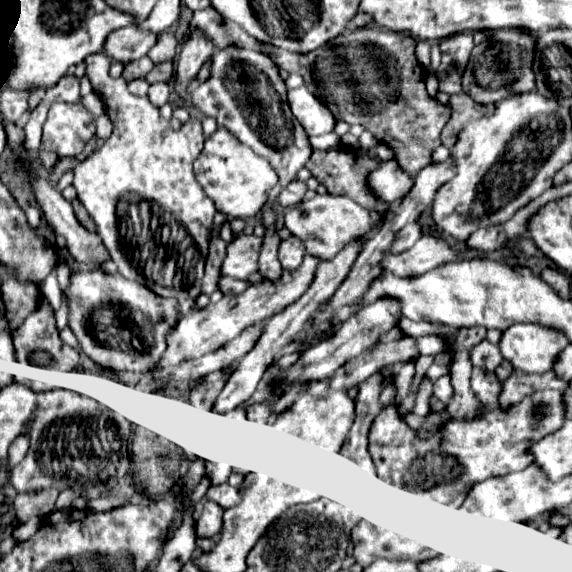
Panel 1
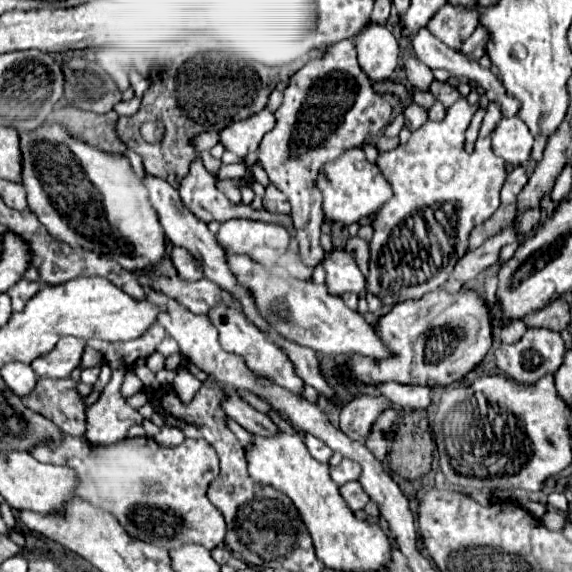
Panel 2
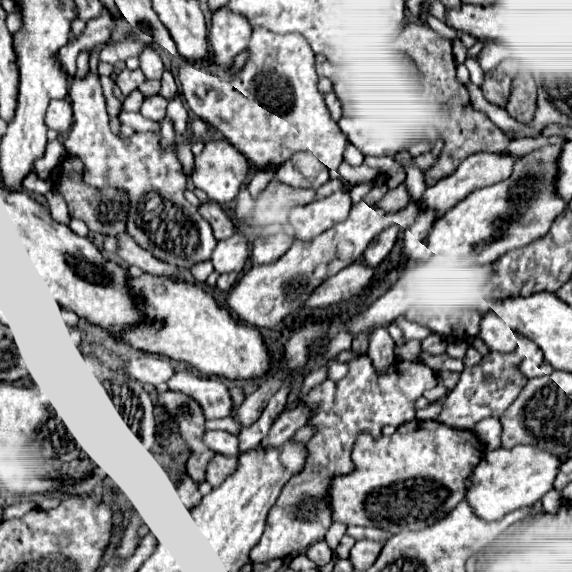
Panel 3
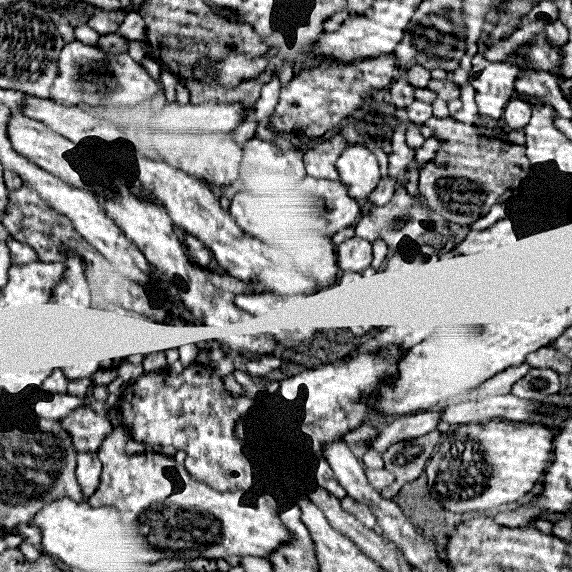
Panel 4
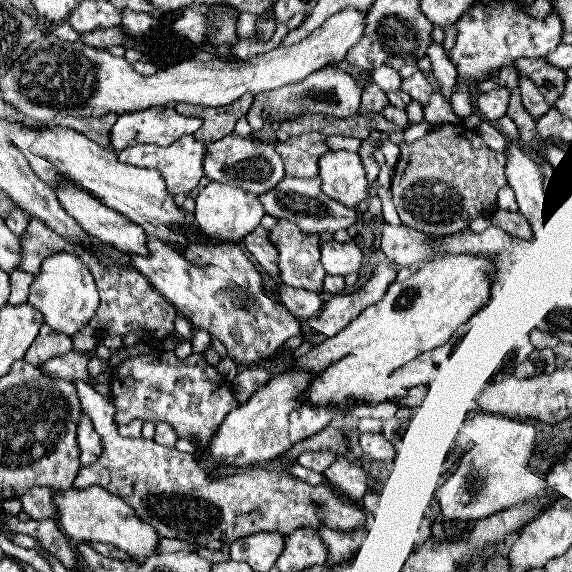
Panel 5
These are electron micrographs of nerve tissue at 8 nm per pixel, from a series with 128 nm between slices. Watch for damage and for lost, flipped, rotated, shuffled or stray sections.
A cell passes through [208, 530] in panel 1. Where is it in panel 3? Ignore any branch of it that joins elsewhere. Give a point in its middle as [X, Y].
[218, 470]

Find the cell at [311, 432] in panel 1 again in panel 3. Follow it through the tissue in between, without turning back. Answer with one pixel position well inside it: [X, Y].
[223, 527]

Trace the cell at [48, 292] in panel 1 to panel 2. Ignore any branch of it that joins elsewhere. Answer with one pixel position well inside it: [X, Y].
[516, 329]

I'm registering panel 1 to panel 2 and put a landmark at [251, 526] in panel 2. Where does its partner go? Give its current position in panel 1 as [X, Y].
[314, 544]

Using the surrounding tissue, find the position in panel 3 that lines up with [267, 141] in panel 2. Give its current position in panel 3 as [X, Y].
[338, 139]

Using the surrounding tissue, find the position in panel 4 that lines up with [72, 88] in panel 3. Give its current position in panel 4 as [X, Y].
[502, 95]

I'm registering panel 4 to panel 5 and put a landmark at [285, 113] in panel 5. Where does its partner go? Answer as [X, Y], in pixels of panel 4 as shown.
[309, 108]

